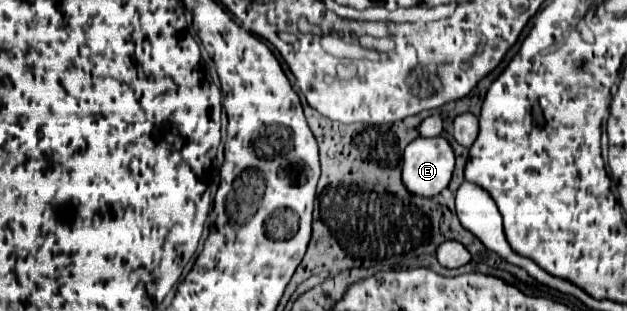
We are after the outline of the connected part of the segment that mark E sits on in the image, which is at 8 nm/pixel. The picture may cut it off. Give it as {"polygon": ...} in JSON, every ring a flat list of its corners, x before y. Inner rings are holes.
{"polygon":[[443,136,415,138,403,154,403,184,419,196,437,196,451,182,455,154]]}

